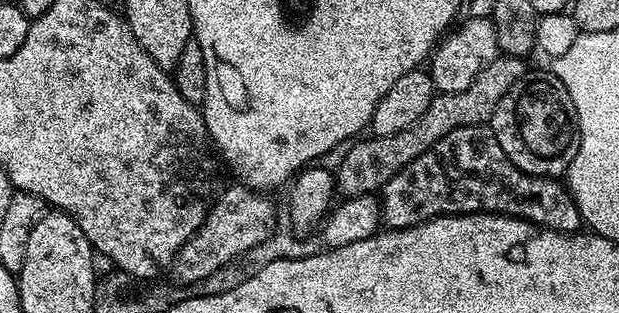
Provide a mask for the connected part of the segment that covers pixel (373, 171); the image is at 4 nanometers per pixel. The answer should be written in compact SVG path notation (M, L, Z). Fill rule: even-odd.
M498 57L490 66L482 69L482 73L478 73L478 77L470 81L469 87L462 89L462 93L433 95L430 109L426 109L426 113L422 113L422 117L418 117L414 125L402 129L402 133L394 133L390 137L378 135L367 137L368 139L361 138L353 142L347 148L349 151L345 153L340 168L335 168L334 171L337 192L344 197L379 192L399 171L409 167L415 159L422 157L422 153L442 141L446 133L454 133L454 129L463 127L479 128L487 124L494 109L498 109L498 101L502 101L502 97L510 93L514 81L518 81L526 73L524 64L526 63L523 58Z

